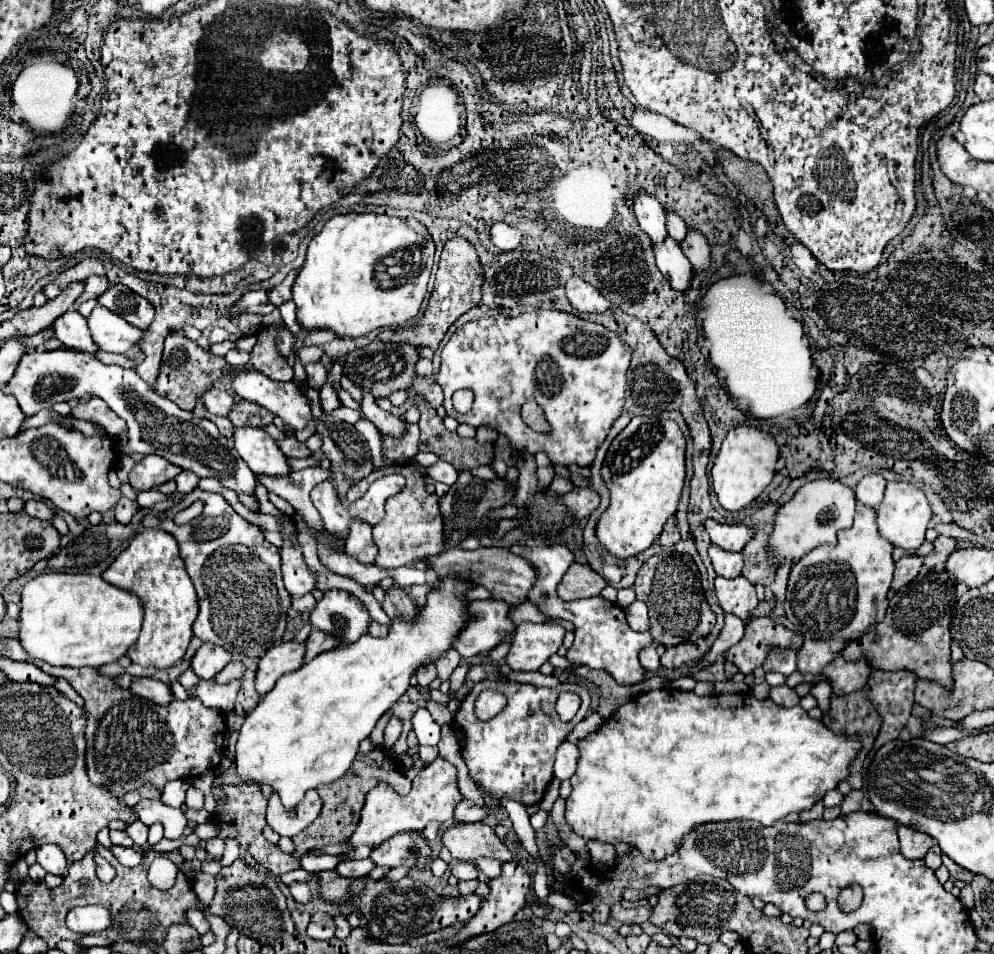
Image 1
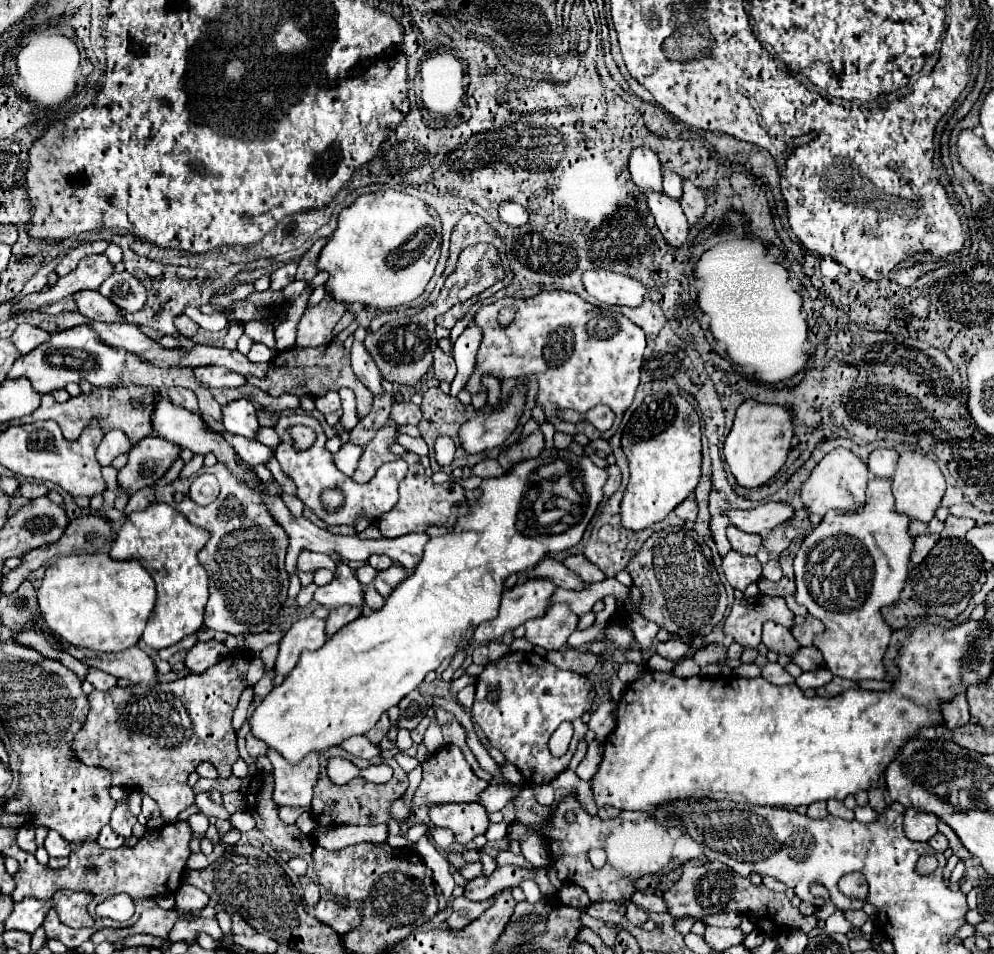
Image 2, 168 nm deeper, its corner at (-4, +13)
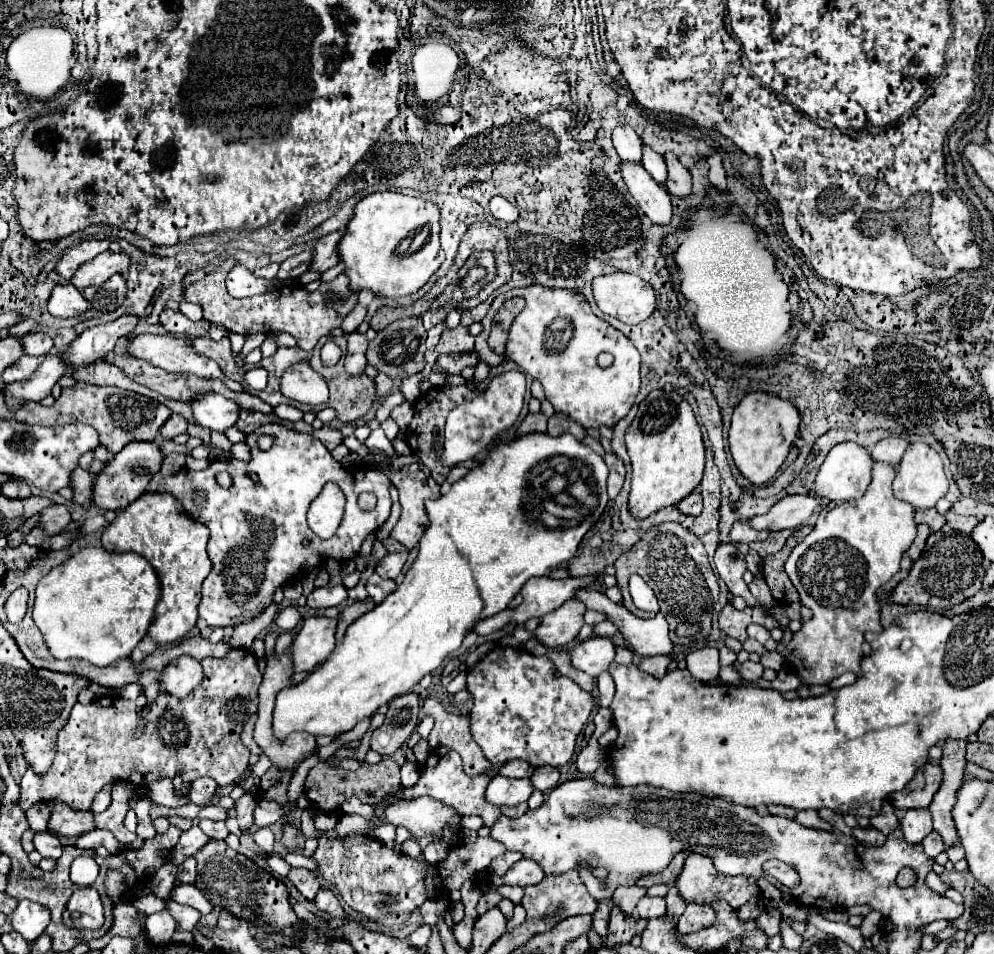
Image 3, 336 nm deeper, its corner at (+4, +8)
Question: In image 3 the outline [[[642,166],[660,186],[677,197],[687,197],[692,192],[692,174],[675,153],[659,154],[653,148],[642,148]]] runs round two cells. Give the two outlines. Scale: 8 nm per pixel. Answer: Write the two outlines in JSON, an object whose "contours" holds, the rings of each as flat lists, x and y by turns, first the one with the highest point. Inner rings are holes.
{"contours":[[[643,145,641,163,655,182,660,186,664,186,667,180,667,165,664,155,657,153,649,146]],[[675,153,664,154,667,165,667,180,664,187,668,193,677,197,687,197,692,192,692,174,689,166,684,165]]]}

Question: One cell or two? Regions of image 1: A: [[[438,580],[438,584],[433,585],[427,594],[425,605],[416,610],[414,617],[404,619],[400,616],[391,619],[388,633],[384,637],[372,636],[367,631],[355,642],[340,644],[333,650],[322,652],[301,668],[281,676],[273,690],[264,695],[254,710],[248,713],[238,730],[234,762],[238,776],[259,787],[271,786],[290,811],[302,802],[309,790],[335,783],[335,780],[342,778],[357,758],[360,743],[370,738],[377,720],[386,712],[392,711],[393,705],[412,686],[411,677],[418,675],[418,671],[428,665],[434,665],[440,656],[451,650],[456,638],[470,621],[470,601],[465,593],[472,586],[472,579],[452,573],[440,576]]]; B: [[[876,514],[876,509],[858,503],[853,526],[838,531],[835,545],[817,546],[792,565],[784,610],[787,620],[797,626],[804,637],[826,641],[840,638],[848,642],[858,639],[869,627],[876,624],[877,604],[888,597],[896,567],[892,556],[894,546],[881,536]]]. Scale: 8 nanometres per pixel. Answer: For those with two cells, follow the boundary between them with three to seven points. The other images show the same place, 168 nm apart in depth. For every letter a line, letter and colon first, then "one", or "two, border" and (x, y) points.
A: one
B: one

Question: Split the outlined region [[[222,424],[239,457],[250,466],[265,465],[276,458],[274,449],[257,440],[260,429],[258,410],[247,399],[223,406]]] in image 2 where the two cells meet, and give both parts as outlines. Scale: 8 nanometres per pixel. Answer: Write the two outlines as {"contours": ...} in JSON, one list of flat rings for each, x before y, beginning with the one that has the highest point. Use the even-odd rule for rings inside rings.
{"contours":[[[238,399,223,406,222,424,228,435,240,435,248,440,257,440,260,429,258,410,247,399]],[[229,435,229,440,239,457,250,466,265,465,276,458,274,449,260,441,248,440,240,435]]]}

